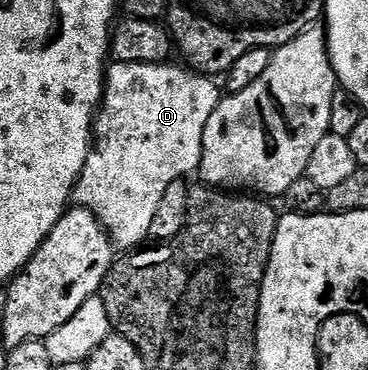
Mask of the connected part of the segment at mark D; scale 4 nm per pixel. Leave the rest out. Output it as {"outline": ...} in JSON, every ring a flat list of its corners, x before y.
{"outline":[[173,62,163,64,108,65,105,73,105,95,93,125,93,147,87,154,73,200,86,208,105,227,109,239,118,249,133,250,150,239,151,218,159,210,167,186,176,180,185,180,201,166,203,130,207,118,215,114,223,92,217,89,218,81,188,67,176,68]]}

